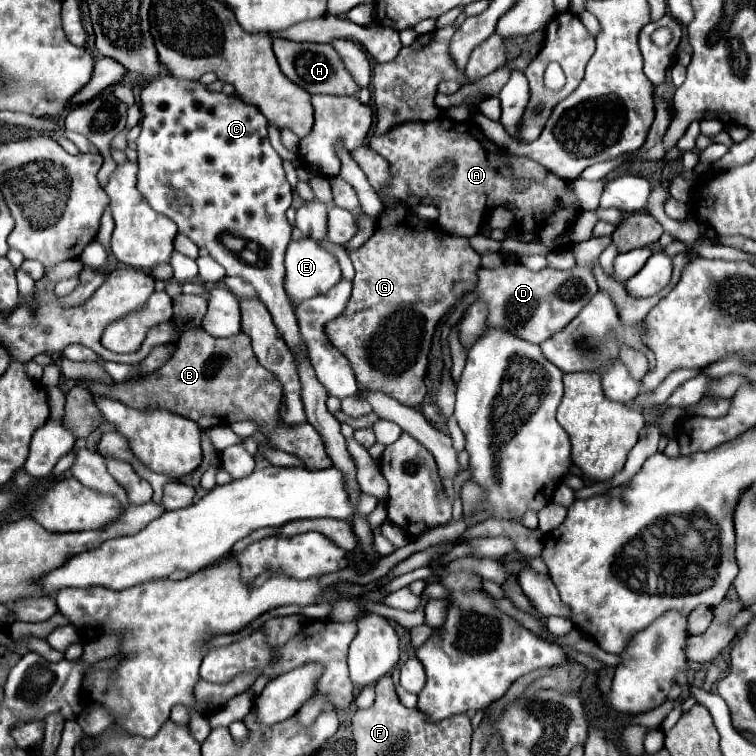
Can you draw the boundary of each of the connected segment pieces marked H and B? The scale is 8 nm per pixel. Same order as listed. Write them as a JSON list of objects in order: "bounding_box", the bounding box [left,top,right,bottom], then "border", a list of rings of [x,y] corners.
[{"bounding_box":[274,39,358,95],"border":[[[278,39],[274,41],[274,53],[278,59],[278,65],[282,73],[294,81],[298,87],[306,89],[308,93],[324,93],[324,95],[356,95],[358,85],[354,83],[352,75],[346,71],[346,67],[340,63],[340,57],[336,55],[332,45],[320,45],[320,43],[292,43]]]},{"bounding_box":[90,329,332,469],"border":[[[204,329],[186,331],[178,339],[174,357],[168,359],[158,371],[124,385],[106,387],[100,383],[90,383],[90,391],[114,397],[134,409],[168,409],[176,415],[192,419],[200,429],[232,425],[234,421],[252,421],[258,425],[258,433],[270,441],[274,449],[300,457],[306,469],[326,469],[332,465],[332,459],[326,455],[322,445],[322,437],[316,433],[316,429],[312,429],[310,423],[292,427],[280,425],[278,409],[282,387],[276,377],[258,363],[248,335],[244,333],[216,339]]]}]

